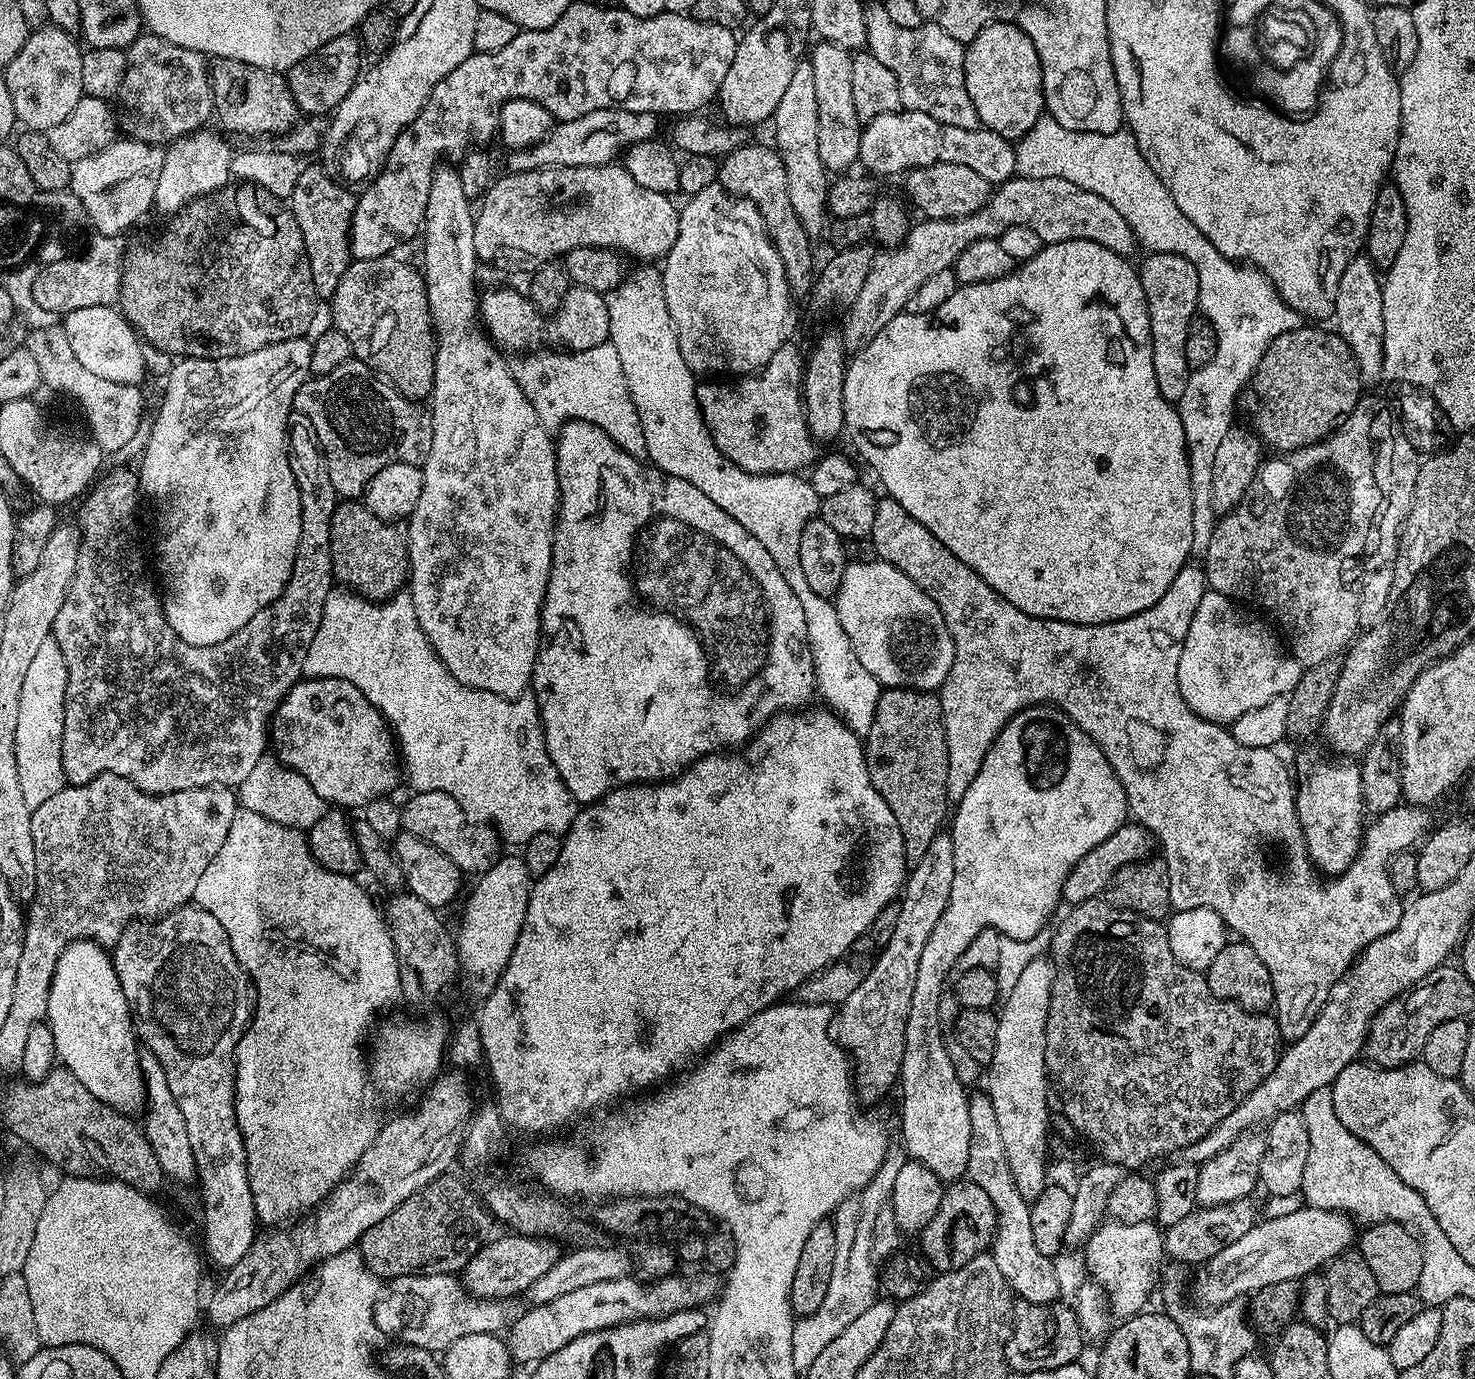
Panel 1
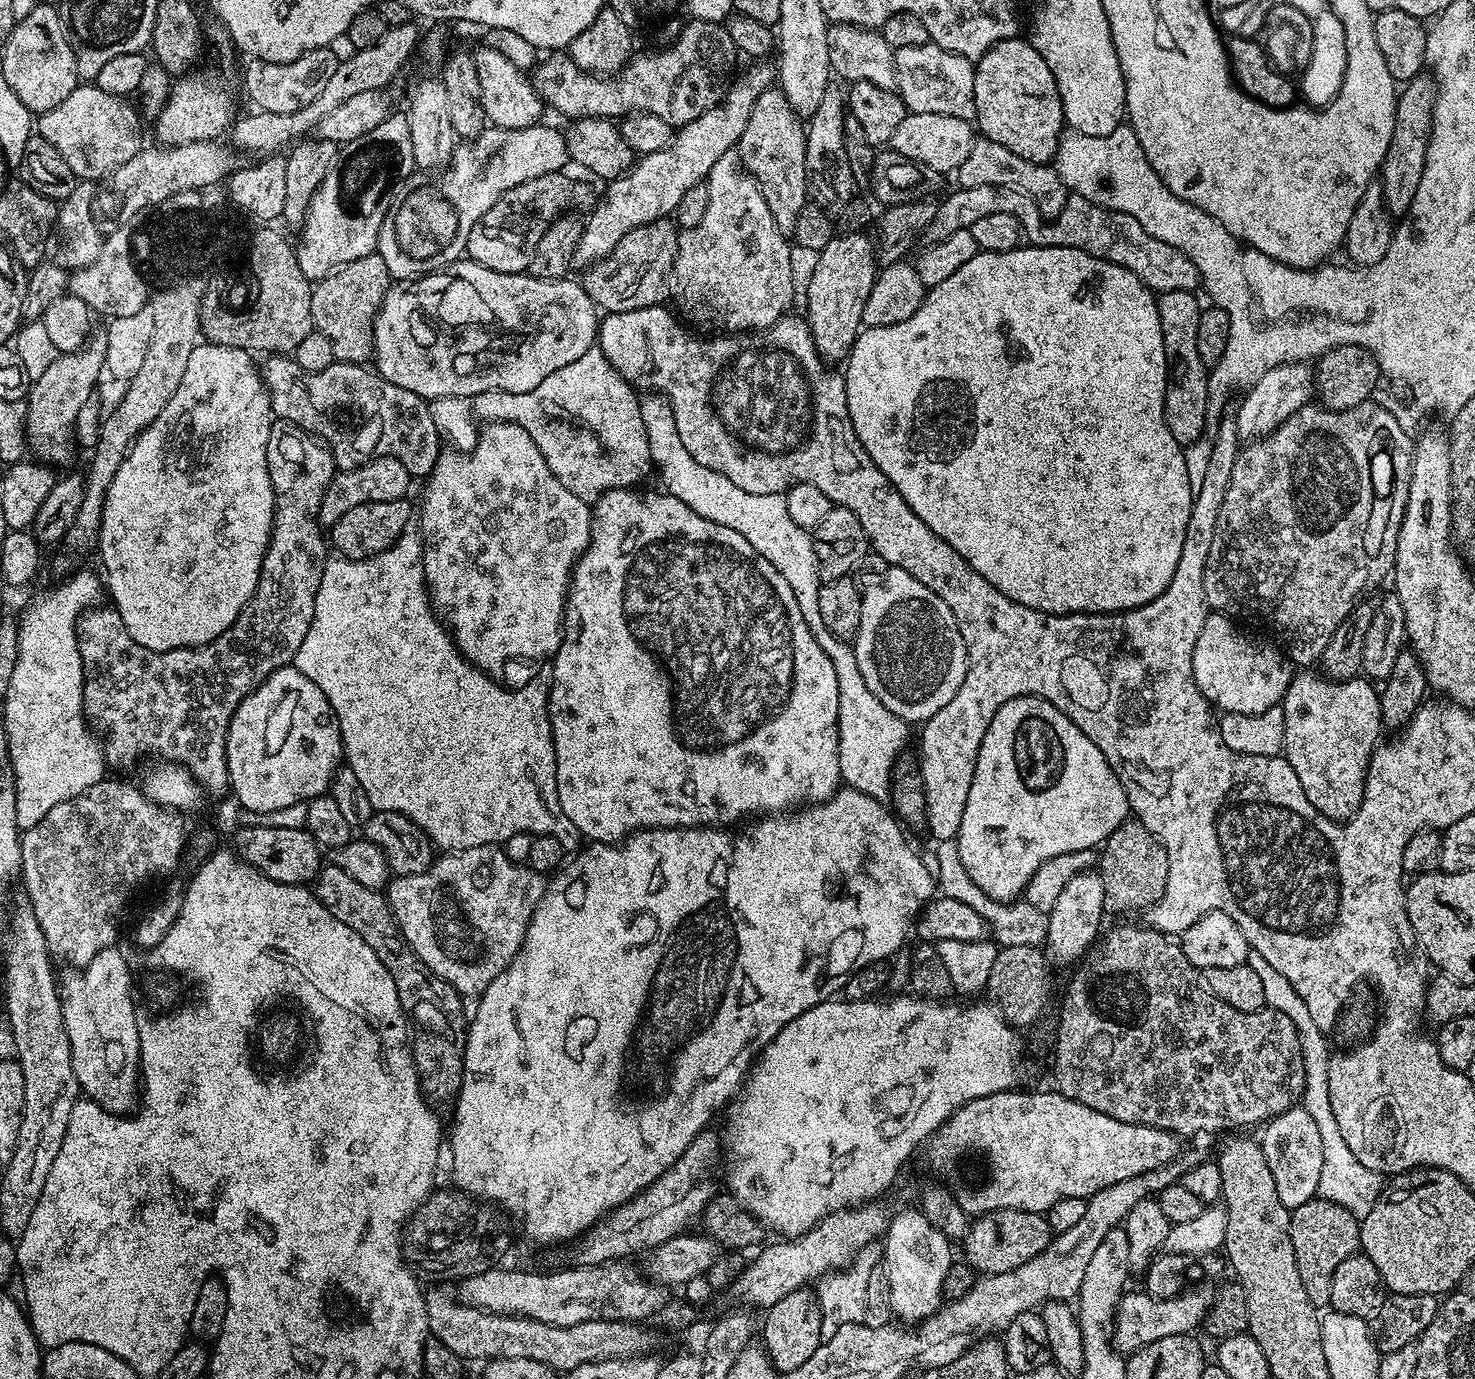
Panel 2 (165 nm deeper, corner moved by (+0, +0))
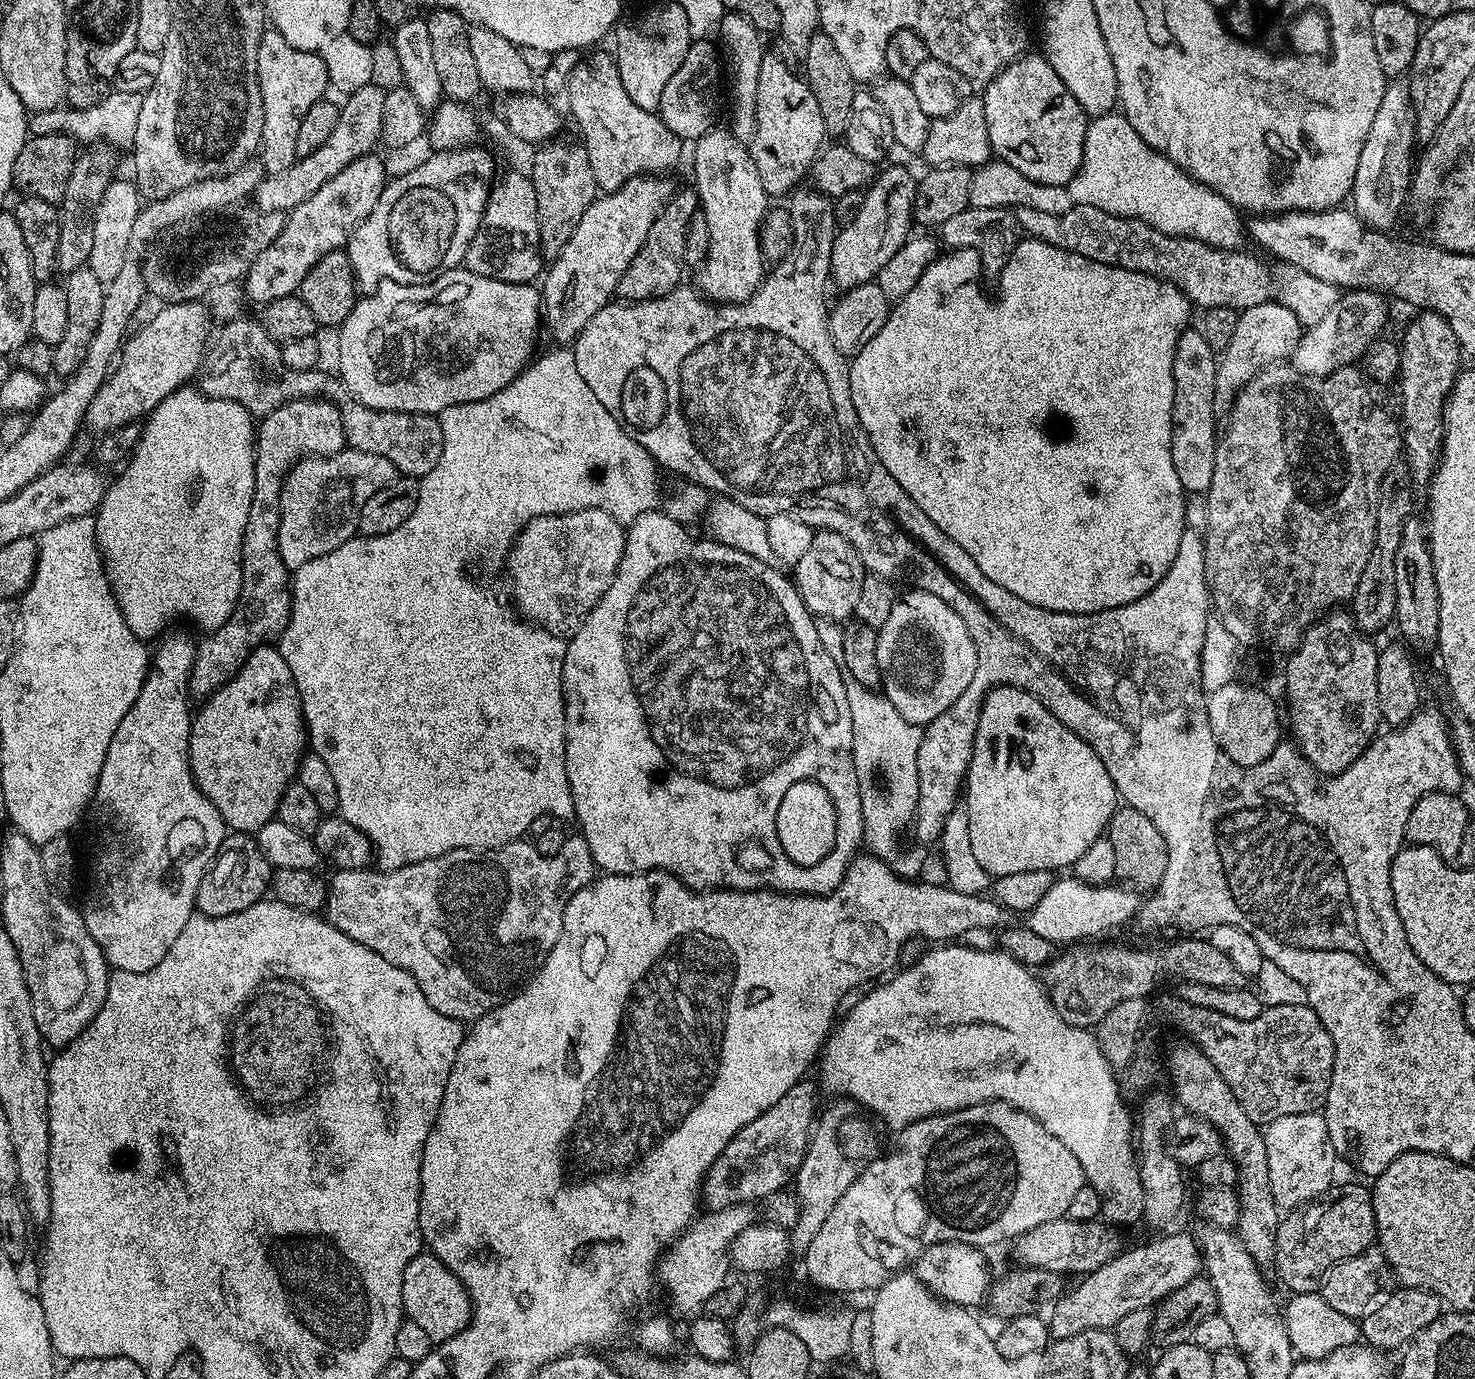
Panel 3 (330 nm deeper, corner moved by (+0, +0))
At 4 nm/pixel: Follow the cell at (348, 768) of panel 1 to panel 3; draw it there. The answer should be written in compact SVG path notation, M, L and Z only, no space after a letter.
M261 646L254 649L240 665L235 676L221 684L192 717L192 733L188 753L192 773L198 787L224 819L232 832L255 834L268 820L276 816L276 807L282 794L293 783L297 768L306 753L306 725L304 711L300 709L298 686L286 658L279 647Z

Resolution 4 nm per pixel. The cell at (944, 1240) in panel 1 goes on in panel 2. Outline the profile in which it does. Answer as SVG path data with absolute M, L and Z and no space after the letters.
M998 1210L997 1212L988 1212L985 1216L975 1217L971 1221L967 1235L962 1240L965 1256L963 1256L963 1259L969 1268L980 1274L1005 1272L1006 1270L1014 1270L1022 1262L1028 1262L1030 1258L1042 1254L1042 1250L1046 1250L1046 1246L1053 1239L1054 1233L1052 1227L1048 1224L1047 1215L1039 1212L1027 1212L1026 1210Z

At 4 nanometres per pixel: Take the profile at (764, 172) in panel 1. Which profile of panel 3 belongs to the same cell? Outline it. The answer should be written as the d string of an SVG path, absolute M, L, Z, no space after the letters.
M764 54L759 67L757 120L750 151L769 197L791 193L799 185L796 183L811 173L812 164L825 144L822 110L818 110L818 98L814 98L808 81L786 67L780 56Z

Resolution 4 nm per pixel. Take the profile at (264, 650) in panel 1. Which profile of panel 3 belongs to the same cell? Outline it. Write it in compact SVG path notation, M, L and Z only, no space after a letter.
M309 398L291 400L270 415L263 417L256 428L256 469L254 470L254 498L250 502L250 514L242 538L242 590L240 602L232 611L232 616L220 628L207 633L208 640L200 640L196 650L196 661L192 667L190 692L193 697L207 698L227 680L231 680L251 652L279 641L284 627L292 613L292 594L290 591L290 569L284 564L278 550L278 530L280 529L280 495L284 489L284 479L288 471L299 460L309 456L333 456L343 452L348 439L344 433L344 423L340 413L340 404L328 398Z

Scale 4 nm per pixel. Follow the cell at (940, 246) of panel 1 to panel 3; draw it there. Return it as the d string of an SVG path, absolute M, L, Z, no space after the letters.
M1073 204L1066 214L1045 214L1040 210L1029 208L1015 209L1021 229L1031 239L1041 240L1050 246L1058 246L1062 250L1070 250L1074 254L1082 254L1094 262L1109 264L1115 268L1125 268L1153 276L1159 280L1168 280L1188 299L1188 303L1203 310L1214 306L1226 306L1243 310L1250 306L1269 303L1274 296L1274 276L1260 260L1252 256L1243 256L1240 250L1225 250L1203 244L1200 240L1187 240L1184 236L1171 236L1154 230L1146 222L1134 220L1127 216L1106 214L1106 210L1098 210L1098 206Z

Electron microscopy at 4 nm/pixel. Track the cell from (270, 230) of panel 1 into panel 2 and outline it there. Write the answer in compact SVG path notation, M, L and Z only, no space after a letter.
M260 226L251 233L256 239L256 250L253 253L253 264L256 267L256 275L260 282L260 299L254 302L252 312L242 316L216 316L216 320L204 320L205 331L203 339L209 344L221 344L222 346L234 346L235 348L245 348L247 352L253 354L292 354L295 353L298 342L306 338L306 334L314 331L312 326L312 311L310 302L312 301L313 285L302 274L302 270L296 261L296 249L293 241L287 240L280 232L275 232L275 227Z

